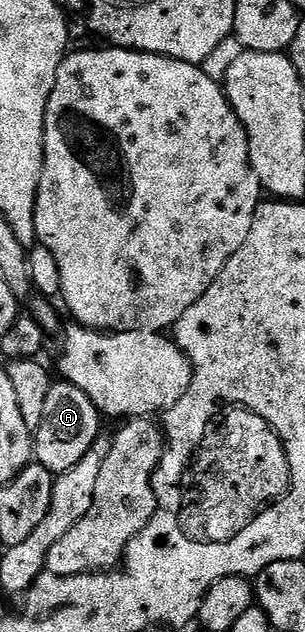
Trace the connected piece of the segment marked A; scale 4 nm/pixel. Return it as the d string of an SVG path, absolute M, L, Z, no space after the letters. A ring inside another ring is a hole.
M66 381L52 382L49 397L45 401L45 413L41 413L41 425L34 428L33 431L34 462L40 463L52 473L73 469L73 465L77 465L77 461L81 461L81 457L85 457L85 453L89 453L89 449L99 438L101 434L99 419L101 420L101 412L77 385Z

